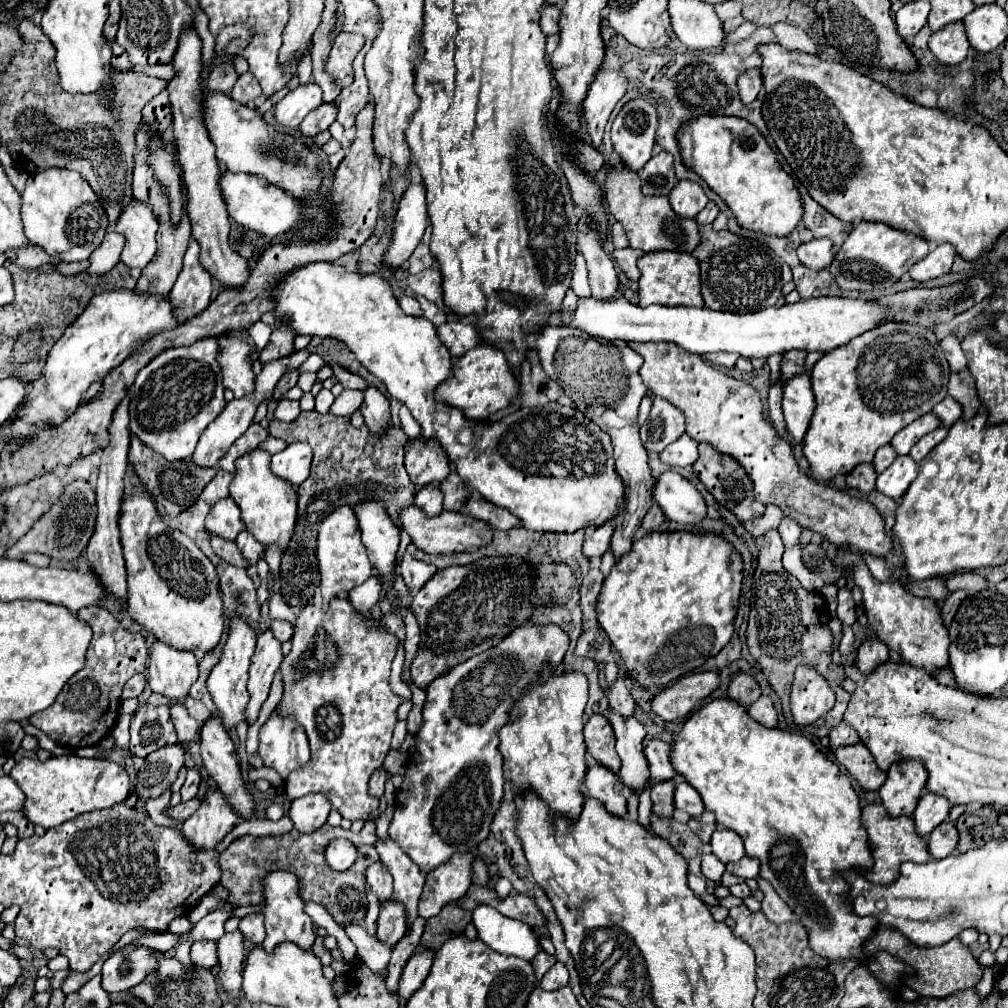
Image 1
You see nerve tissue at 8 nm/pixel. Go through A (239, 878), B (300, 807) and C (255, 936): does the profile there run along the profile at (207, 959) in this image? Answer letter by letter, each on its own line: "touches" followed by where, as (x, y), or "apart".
A: apart
B: apart
C: apart

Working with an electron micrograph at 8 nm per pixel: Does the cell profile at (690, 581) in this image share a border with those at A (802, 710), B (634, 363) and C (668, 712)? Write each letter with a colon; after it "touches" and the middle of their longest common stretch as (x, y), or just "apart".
A: apart
B: touches (631, 548)
C: touches (675, 680)

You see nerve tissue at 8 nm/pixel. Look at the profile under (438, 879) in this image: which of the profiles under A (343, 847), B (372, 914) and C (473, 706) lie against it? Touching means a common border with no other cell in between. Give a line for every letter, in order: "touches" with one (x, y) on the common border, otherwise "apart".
A: apart
B: apart
C: touches (448, 860)

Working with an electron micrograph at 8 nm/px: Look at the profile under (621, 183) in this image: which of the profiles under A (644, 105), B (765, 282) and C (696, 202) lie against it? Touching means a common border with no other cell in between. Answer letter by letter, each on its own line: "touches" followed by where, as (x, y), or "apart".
A: touches (630, 168)
B: touches (698, 238)
C: touches (674, 212)

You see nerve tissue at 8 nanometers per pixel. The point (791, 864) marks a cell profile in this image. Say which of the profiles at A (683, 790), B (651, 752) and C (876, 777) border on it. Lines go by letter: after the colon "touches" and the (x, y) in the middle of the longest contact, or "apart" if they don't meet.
A: touches (697, 792)
B: touches (669, 760)
C: touches (842, 768)

